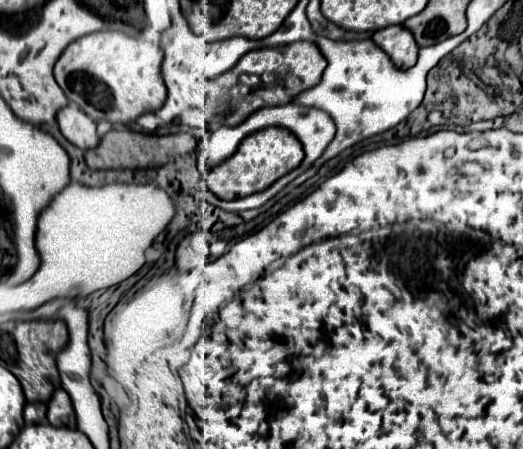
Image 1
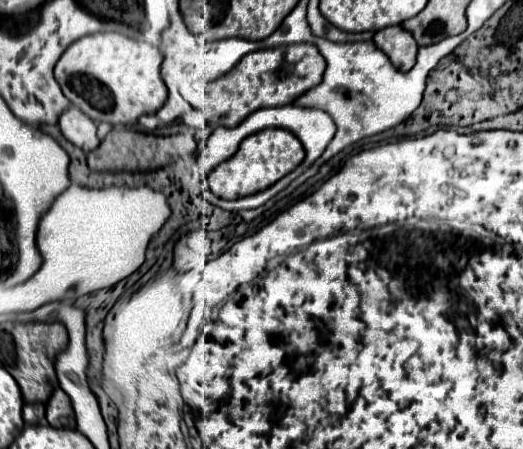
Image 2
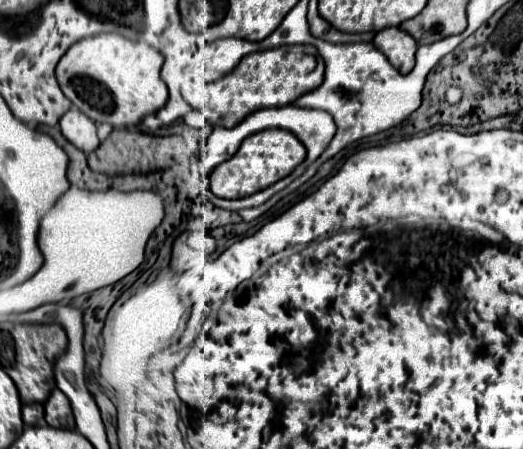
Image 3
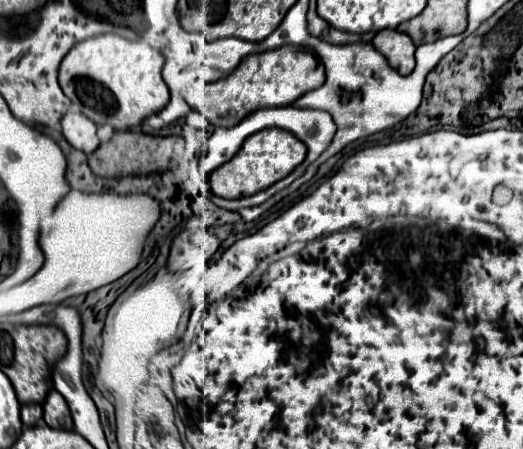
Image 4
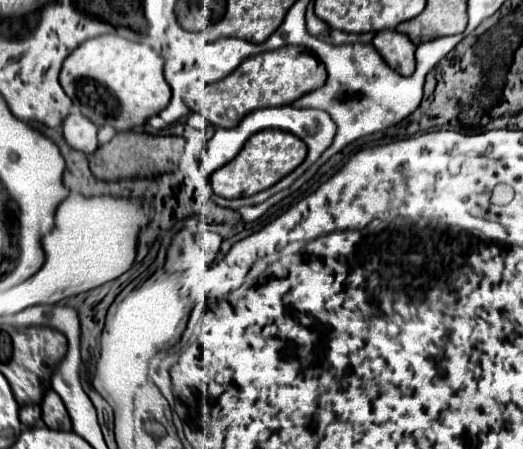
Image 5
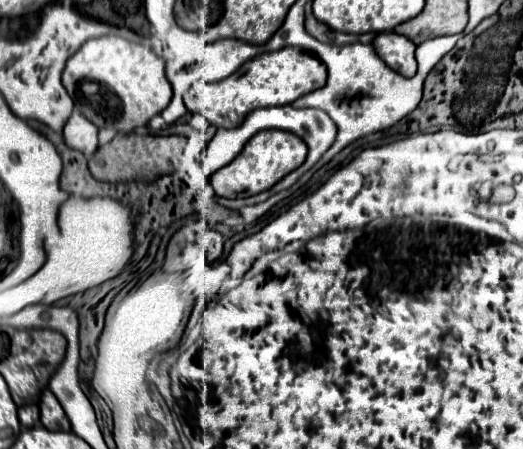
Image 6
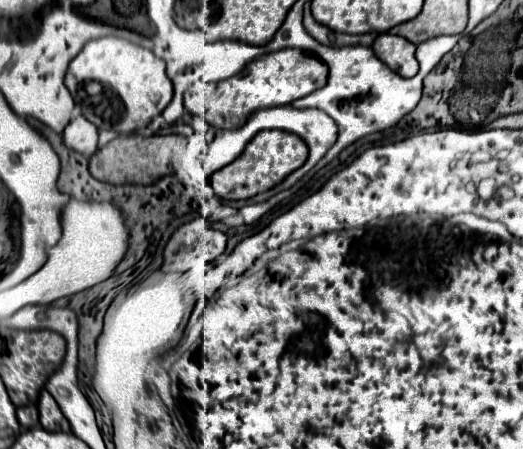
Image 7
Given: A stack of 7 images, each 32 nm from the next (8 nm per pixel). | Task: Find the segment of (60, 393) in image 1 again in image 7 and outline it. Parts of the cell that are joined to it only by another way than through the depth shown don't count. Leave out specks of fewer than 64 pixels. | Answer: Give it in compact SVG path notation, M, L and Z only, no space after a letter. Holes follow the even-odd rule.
M44 390L40 394L38 410L40 410L40 424L46 430L50 430L50 432L70 432L70 422L66 420L66 416L62 414L60 406L56 404L56 400L52 398L52 394L48 390Z

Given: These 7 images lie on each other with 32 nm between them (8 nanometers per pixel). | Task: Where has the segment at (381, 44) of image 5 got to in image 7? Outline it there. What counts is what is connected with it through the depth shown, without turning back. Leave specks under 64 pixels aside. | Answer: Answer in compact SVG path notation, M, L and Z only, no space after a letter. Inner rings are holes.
M380 34L372 44L374 54L394 72L404 78L412 78L418 72L418 62L414 58L416 46L402 36L394 34Z

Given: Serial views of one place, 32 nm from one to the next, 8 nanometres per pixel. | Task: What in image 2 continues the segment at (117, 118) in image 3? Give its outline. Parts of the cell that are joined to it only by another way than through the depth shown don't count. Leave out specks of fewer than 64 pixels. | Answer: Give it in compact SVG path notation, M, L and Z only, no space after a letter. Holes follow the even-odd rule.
M98 32L72 42L54 68L64 96L94 122L134 124L144 114L154 114L166 102L166 84L160 76L162 52L144 40L120 32Z

